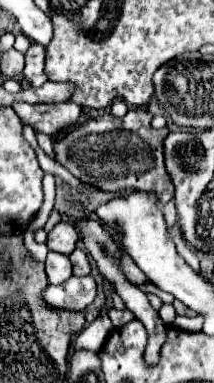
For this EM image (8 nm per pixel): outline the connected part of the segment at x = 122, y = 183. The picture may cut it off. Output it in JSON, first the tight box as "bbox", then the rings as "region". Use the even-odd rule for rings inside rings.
{"bbox":[54,109,174,207],"region":[[[130,109],[122,119],[116,119],[112,115],[100,115],[96,119],[90,119],[84,125],[66,131],[54,141],[56,161],[64,165],[76,179],[96,185],[104,191],[154,191],[158,195],[158,205],[162,207],[170,199],[174,199],[174,185],[164,167],[162,145],[164,137],[168,135],[168,127],[154,129],[150,121],[152,115],[144,109]],[[90,133],[100,135],[90,137]]]}

